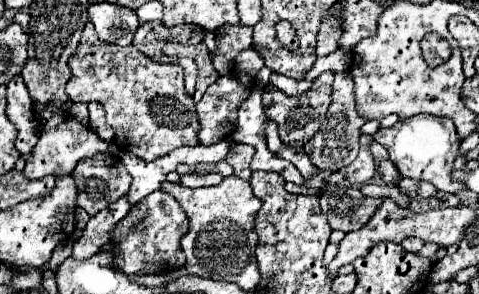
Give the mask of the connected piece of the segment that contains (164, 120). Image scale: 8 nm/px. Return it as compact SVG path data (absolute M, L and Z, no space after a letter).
M90 22L68 66L72 70L72 78L66 84L68 98L72 102L98 100L106 110L106 122L116 132L114 142L118 148L130 150L138 158L150 162L180 146L198 144L198 118L194 100L184 90L182 66L152 62L134 46L110 46L98 40Z

